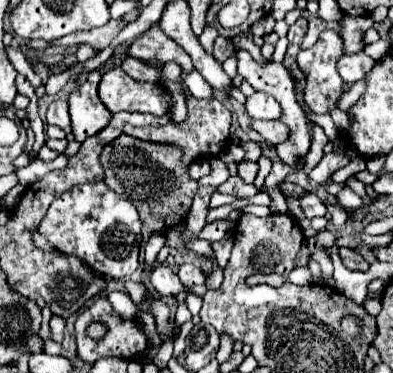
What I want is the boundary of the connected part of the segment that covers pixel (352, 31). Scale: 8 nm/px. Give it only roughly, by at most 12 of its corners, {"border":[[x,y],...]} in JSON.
{"border":[[368,16],[340,20],[346,54],[364,48],[362,32],[374,22]]}

